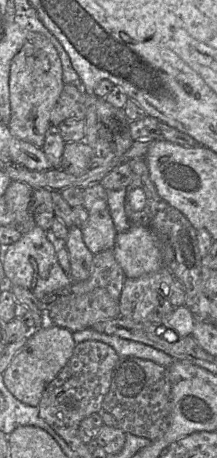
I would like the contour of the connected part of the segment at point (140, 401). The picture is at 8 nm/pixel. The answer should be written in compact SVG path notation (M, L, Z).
M133 356L118 357L102 410L110 413L125 433L155 441L165 433L172 414L171 383L168 369L151 360Z

